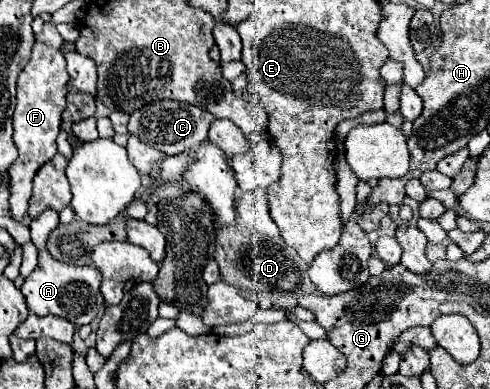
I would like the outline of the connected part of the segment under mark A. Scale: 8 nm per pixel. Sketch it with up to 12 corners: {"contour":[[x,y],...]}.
{"contour":[[59,214],[35,218],[39,262],[21,292],[37,316],[91,324],[103,296],[101,272],[57,262],[45,236]]}

